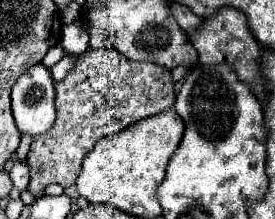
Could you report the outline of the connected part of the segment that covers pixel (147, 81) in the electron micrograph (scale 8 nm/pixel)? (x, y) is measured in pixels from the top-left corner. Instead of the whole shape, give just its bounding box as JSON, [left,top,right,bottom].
[28,50,176,198]

